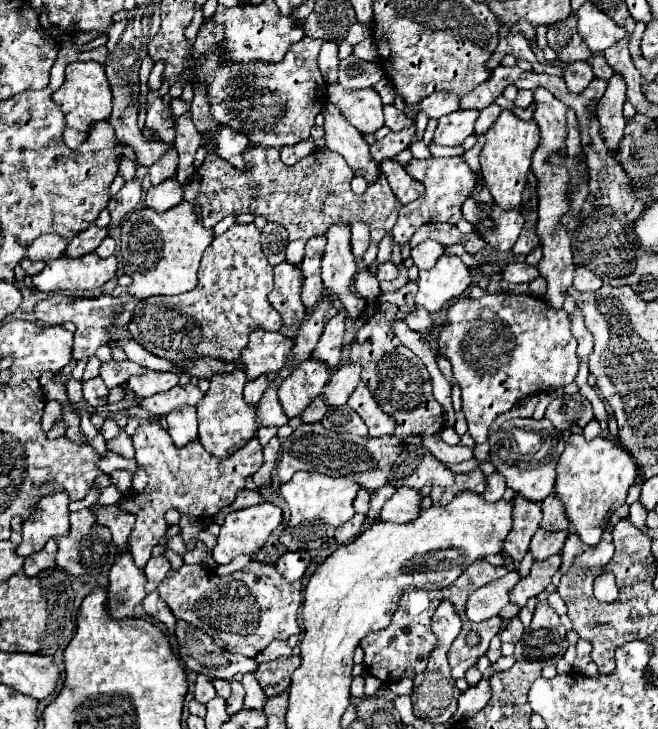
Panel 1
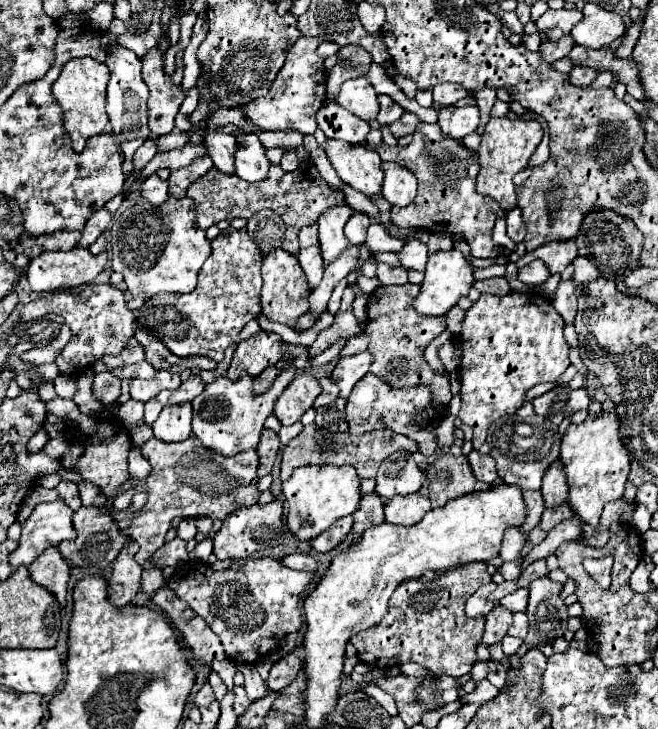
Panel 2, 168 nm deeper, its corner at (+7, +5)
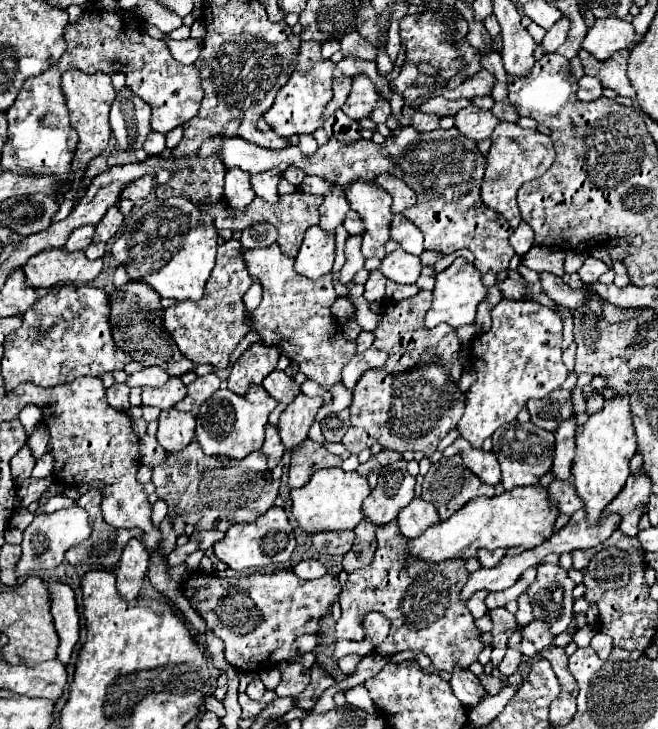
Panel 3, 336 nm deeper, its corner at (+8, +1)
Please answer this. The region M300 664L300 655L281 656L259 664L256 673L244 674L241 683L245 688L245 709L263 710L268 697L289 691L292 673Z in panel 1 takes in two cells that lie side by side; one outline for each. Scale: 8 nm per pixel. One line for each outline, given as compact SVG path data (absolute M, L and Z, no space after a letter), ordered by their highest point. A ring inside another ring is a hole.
M300 655L281 656L281 658L259 664L255 675L264 695L274 697L289 691L292 673L300 664Z
M255 673L244 674L241 683L245 688L245 709L263 710L269 696L264 695Z

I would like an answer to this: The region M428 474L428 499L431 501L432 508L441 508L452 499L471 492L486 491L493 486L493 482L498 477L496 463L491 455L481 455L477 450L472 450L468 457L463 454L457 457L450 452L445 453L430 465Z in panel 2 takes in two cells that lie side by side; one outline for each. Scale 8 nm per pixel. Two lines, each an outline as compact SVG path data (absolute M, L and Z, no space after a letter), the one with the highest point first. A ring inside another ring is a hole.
M472 450L467 459L474 477L482 483L493 486L493 482L498 477L498 471L491 455L481 455L477 450Z
M450 452L441 455L428 469L428 499L432 508L441 508L452 499L471 492L490 488L474 477L467 456L453 456Z

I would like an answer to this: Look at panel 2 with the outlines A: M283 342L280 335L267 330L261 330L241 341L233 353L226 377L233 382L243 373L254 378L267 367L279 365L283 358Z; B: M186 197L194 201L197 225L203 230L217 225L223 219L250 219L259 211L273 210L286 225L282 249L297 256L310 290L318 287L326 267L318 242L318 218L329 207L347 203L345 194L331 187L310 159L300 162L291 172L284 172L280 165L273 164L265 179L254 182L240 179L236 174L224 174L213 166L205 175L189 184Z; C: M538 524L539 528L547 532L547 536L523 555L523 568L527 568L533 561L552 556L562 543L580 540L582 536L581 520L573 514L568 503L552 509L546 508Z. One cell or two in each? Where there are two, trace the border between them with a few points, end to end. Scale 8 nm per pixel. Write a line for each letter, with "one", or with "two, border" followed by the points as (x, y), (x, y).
A: one
B: two, border (315, 224), (306, 225), (297, 233), (299, 246), (297, 255)
C: two, border (575, 516), (557, 523), (547, 532)

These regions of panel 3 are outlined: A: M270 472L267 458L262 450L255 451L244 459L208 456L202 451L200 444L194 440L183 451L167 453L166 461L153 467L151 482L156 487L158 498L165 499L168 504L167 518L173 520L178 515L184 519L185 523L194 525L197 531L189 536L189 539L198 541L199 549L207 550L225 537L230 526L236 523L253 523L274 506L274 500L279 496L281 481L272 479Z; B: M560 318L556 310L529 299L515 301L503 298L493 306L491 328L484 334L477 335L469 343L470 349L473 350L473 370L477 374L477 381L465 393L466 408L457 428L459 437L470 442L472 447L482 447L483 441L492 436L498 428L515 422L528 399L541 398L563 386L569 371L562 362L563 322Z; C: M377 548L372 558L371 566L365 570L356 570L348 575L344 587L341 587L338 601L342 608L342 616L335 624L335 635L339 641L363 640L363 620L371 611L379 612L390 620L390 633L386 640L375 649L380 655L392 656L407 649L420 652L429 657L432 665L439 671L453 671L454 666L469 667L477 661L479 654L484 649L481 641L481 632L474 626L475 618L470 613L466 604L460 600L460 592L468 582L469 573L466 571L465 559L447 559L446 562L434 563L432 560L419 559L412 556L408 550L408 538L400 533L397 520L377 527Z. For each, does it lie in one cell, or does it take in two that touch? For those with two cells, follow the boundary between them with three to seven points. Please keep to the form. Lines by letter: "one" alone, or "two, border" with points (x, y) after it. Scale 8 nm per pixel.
A: two, border (197, 530), (216, 528), (224, 534)
B: one
C: one

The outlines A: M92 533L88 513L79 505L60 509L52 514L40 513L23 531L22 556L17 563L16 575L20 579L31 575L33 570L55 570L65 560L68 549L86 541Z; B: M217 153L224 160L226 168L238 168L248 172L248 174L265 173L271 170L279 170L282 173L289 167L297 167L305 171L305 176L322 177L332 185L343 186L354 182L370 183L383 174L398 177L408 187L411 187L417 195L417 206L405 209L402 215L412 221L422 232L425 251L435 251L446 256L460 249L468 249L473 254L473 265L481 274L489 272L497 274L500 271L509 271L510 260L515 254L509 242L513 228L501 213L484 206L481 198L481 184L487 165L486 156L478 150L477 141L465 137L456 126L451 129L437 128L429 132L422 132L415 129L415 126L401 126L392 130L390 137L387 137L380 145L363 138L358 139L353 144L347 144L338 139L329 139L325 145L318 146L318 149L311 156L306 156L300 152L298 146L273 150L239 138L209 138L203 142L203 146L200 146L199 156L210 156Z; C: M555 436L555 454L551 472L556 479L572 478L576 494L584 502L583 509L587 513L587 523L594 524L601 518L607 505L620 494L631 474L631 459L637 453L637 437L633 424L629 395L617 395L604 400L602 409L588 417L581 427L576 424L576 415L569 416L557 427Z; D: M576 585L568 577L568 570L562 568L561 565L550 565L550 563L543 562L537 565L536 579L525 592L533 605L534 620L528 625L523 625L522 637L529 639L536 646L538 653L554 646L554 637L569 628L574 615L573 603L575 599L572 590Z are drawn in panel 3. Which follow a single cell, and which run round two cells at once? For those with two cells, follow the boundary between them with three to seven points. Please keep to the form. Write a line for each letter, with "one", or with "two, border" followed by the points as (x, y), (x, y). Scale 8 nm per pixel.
A: one
B: one
C: two, border (578, 426), (575, 432), (575, 449), (570, 467), (570, 475), (572, 477)
D: two, border (534, 620), (538, 619), (545, 622), (554, 636)

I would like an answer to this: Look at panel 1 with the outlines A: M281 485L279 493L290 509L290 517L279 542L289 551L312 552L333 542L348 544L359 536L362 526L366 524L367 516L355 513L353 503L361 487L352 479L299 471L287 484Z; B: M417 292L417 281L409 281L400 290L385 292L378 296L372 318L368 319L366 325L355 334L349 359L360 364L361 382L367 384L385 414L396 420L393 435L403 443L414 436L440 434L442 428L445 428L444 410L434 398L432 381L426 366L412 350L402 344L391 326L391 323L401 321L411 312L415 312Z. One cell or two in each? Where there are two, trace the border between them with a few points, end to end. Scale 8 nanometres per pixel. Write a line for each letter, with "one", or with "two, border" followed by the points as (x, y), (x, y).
A: two, border (355, 513), (333, 532), (334, 541)
B: one

